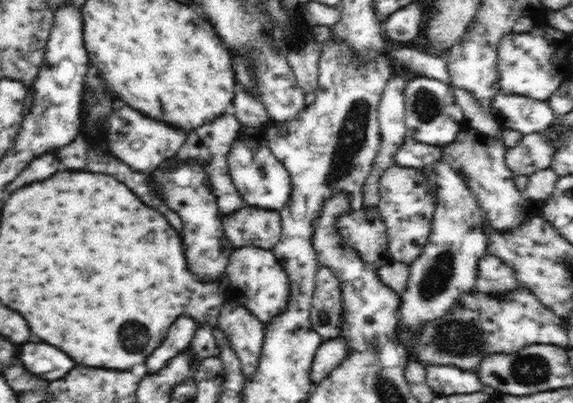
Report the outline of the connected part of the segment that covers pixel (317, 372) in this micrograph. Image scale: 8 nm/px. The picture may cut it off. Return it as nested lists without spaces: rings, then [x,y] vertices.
[[[345,338],[325,340],[320,345],[313,361],[313,367],[310,370],[310,380],[313,387],[323,381],[331,371],[339,368],[349,352],[350,346],[347,345],[347,339]]]

